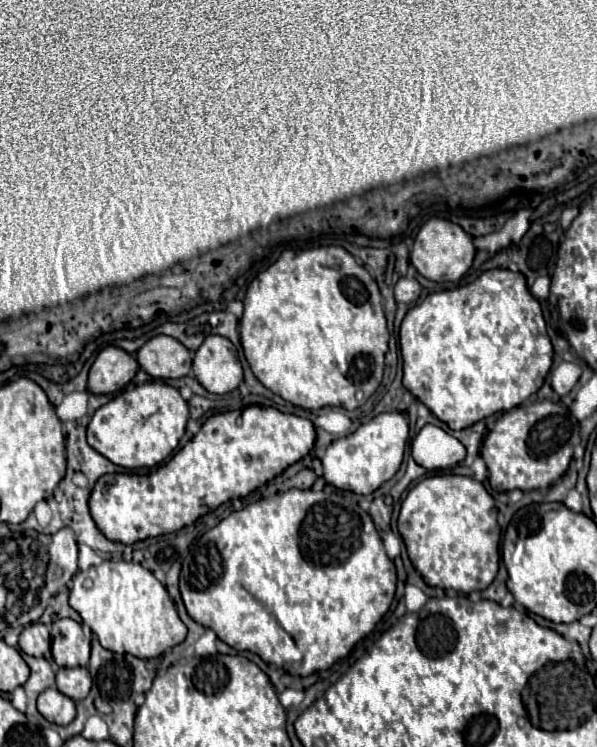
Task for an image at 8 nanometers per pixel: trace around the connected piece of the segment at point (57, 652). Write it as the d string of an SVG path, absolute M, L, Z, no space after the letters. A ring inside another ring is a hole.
M70 618L52 624L52 658L62 668L86 666L90 658L90 640L84 636L82 626Z

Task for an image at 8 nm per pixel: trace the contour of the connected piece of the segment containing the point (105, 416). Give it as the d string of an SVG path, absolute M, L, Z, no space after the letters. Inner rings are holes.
M146 382L128 386L108 404L96 410L88 424L88 442L116 466L152 468L162 464L178 446L188 422L188 404L180 392L164 382Z

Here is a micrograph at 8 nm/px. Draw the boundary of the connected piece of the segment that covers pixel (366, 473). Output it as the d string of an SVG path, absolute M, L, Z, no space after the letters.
M386 412L362 424L354 434L334 440L322 458L324 478L328 484L354 494L372 494L388 482L400 468L408 440L408 424L400 412Z

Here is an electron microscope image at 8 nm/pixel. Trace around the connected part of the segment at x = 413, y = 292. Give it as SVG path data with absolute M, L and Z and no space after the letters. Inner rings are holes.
M400 278L396 282L396 286L394 286L394 296L396 296L396 302L404 302L404 304L416 302L418 296L420 296L420 284L418 284L418 280Z

